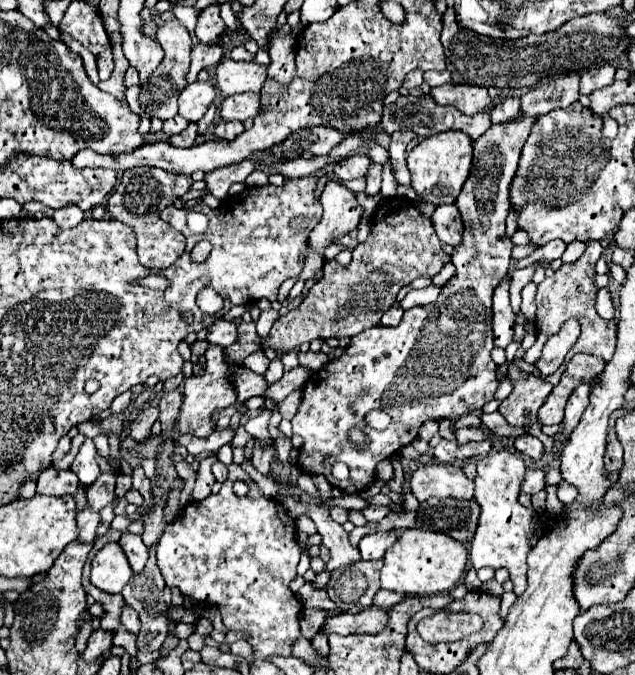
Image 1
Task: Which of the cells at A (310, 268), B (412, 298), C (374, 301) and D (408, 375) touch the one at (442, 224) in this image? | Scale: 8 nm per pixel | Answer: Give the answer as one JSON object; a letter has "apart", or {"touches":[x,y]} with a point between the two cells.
{"A":"apart","B":"apart","C":{"touches":[435,231]},"D":{"touches":[462,224]}}

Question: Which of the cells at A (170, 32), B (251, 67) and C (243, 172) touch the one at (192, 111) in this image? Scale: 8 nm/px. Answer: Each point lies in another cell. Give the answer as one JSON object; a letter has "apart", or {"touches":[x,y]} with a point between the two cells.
{"A":{"touches":[178,98]},"B":{"touches":[216,89]},"C":"apart"}

